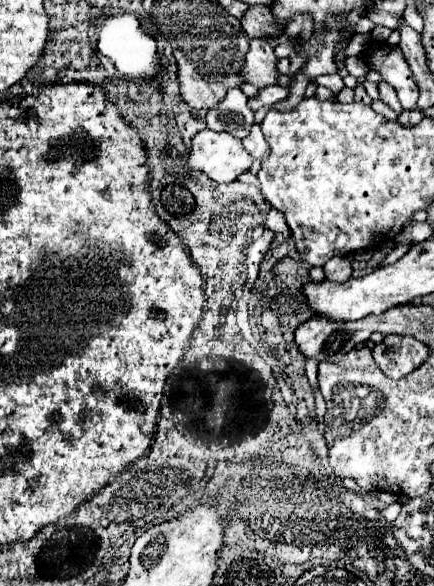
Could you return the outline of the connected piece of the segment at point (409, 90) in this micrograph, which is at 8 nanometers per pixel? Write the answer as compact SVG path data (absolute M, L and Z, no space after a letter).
M382 44L382 46L378 46L378 52L374 52L368 58L368 64L372 70L380 72L388 84L394 86L402 108L414 110L416 100L418 100L418 86L414 84L412 72L406 66L406 58L402 56L400 48Z

